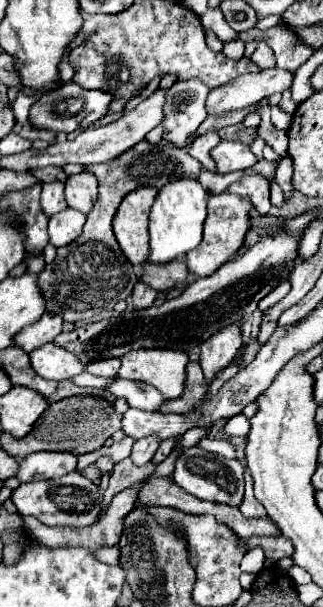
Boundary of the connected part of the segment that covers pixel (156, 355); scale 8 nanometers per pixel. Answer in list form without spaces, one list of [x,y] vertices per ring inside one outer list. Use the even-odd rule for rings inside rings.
[[[131,350],[121,358],[118,377],[143,380],[175,400],[183,394],[187,362],[183,350]]]

